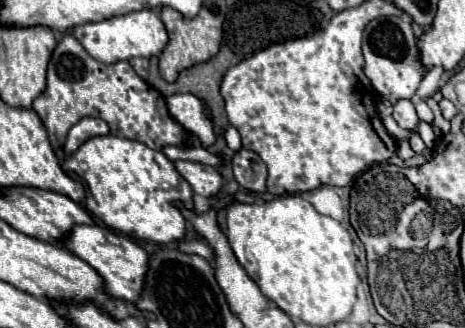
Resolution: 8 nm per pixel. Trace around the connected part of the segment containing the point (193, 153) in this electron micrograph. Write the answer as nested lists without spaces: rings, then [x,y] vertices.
[[[166,146],[162,150],[170,160],[190,160],[190,162],[202,162],[210,166],[218,166],[220,158],[210,154],[206,148],[196,146],[196,148],[176,148],[176,146]]]

